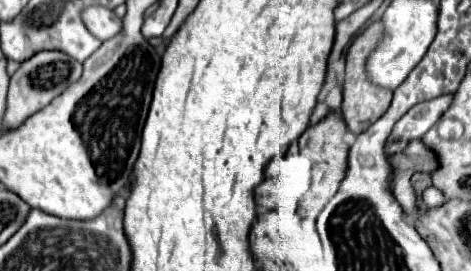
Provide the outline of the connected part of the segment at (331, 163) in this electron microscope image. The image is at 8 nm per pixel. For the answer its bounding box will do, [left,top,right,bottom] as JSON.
[299,110,349,218]

